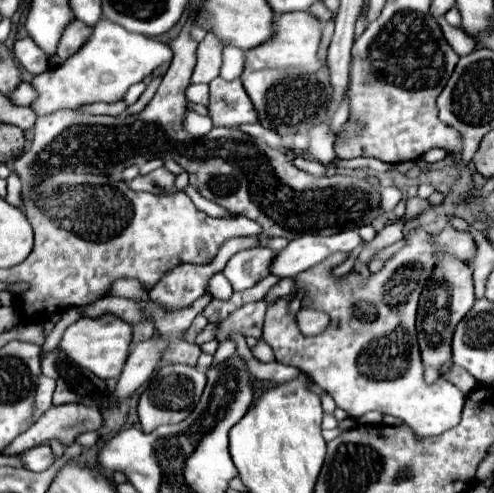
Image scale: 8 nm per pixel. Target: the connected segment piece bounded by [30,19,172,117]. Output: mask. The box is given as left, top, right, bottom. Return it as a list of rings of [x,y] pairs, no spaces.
[[[102,19],[92,27],[92,35],[86,39],[82,49],[78,49],[78,53],[68,57],[64,65],[54,67],[52,73],[36,75],[36,79],[30,81],[36,91],[36,99],[30,109],[34,109],[38,117],[44,117],[58,109],[76,109],[96,101],[120,101],[130,85],[144,81],[144,77],[152,75],[152,71],[166,61],[172,61],[172,51],[166,43],[130,33],[112,21]]]

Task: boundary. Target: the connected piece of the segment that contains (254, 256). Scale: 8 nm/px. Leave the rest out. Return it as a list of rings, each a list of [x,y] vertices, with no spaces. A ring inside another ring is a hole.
[[[254,247],[244,249],[232,255],[232,259],[224,267],[224,275],[230,281],[234,291],[244,291],[256,285],[262,277],[270,275],[270,265],[274,261],[274,255],[278,257],[278,251],[270,247]]]

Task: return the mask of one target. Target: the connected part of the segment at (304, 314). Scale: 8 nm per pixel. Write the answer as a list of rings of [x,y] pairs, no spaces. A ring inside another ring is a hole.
[[[300,309],[300,313],[296,315],[296,321],[304,335],[318,335],[318,333],[326,331],[326,327],[330,323],[326,313],[316,311],[316,309]]]

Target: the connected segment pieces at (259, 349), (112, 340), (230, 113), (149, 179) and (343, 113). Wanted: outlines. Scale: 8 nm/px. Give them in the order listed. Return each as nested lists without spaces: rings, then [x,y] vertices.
[[[262,339],[252,347],[252,355],[254,355],[256,359],[260,359],[260,361],[274,361],[272,349],[270,349]]]
[[[102,315],[98,319],[90,317],[80,317],[72,325],[66,327],[62,339],[60,339],[60,351],[66,353],[76,365],[88,369],[96,377],[102,379],[116,379],[122,373],[124,361],[128,357],[128,345],[132,339],[130,325],[120,321],[118,317],[112,315]]]
[[[216,77],[210,83],[208,115],[216,127],[238,127],[258,121],[258,113],[254,113],[254,105],[240,79],[224,81],[222,77]]]
[[[160,167],[148,175],[138,175],[136,179],[130,181],[130,189],[134,191],[150,191],[154,195],[166,195],[166,193],[178,193],[176,185],[176,175],[170,173],[168,169]]]
[[[344,97],[344,101],[342,101],[340,105],[342,105],[342,107],[334,113],[332,125],[330,125],[330,131],[334,131],[334,133],[338,133],[338,131],[340,131],[340,125],[344,125],[344,121],[348,119],[348,99]]]

